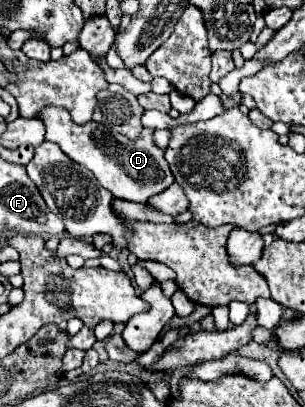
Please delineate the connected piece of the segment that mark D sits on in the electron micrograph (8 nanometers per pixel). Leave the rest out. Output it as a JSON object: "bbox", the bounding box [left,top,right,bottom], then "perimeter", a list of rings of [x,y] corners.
{"bbox":[35,104,173,202],"perimeter":[[[49,104],[35,116],[45,124],[45,140],[59,144],[59,148],[71,160],[91,170],[99,184],[105,186],[119,200],[147,202],[151,196],[173,184],[173,174],[167,160],[163,158],[163,150],[153,144],[151,128],[145,128],[135,140],[129,140],[125,136],[117,136],[117,132],[109,132],[97,122],[87,122],[83,126],[73,124],[69,112],[59,106]]]}

